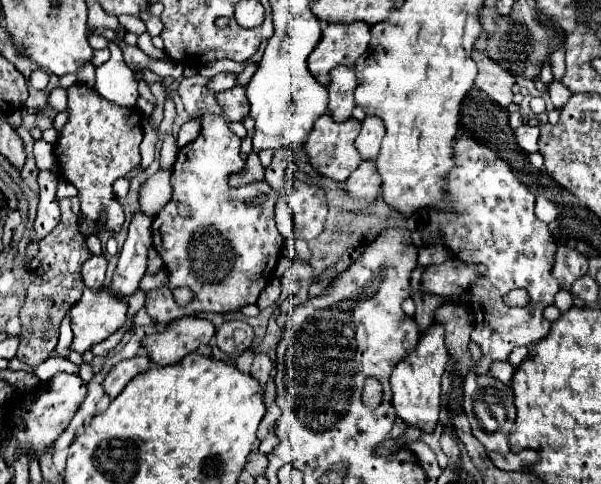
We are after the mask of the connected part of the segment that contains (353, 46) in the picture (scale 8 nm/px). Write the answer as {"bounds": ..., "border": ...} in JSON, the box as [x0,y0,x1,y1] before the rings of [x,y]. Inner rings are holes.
{"bounds":[309,22,371,84],"border":[[[367,22],[351,24],[329,24],[315,50],[309,54],[309,70],[323,84],[329,70],[337,64],[353,66],[355,60],[367,50],[371,40],[371,26]]]}

